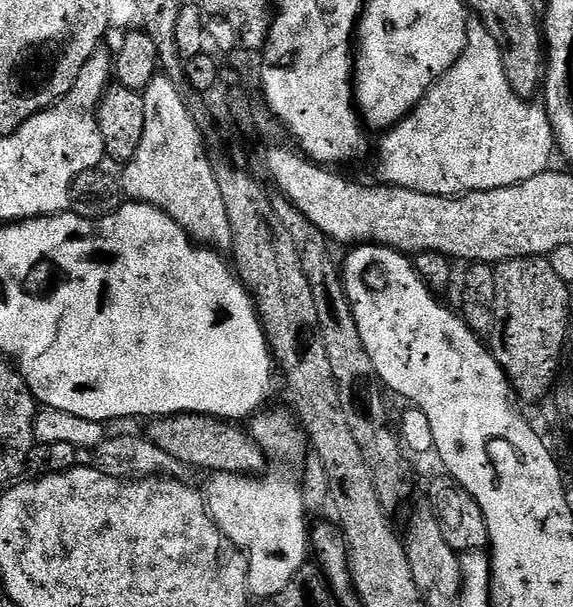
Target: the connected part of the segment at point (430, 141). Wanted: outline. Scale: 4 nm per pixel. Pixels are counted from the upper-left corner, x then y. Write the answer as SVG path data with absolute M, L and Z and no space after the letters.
M475 25L468 26L467 29L467 44L465 45L465 49L461 53L461 57L459 60L457 60L456 63L453 64L452 67L450 67L449 70L446 71L446 73L443 74L441 78L439 78L436 83L434 83L433 86L427 91L427 95L422 99L421 102L417 104L414 111L411 112L410 115L407 116L406 119L403 120L402 123L396 123L394 127L390 128L382 136L383 139L379 143L379 175L384 184L389 187L399 187L403 191L415 191L417 194L421 195L440 195L442 197L458 197L461 195L469 195L472 192L482 192L482 191L497 191L499 189L505 189L506 187L518 187L521 183L527 183L530 181L533 177L537 177L538 175L542 175L544 171L548 170L552 166L551 164L551 151L553 155L553 136L551 134L551 128L547 122L547 113L546 110L542 106L536 105L536 107L527 107L531 106L528 105L526 102L523 102L518 96L515 95L513 88L510 85L510 81L508 79L508 71L504 67L504 52L501 50L500 44L497 42L496 36L492 34L490 30L486 26L478 25L479 27L475 27Z

